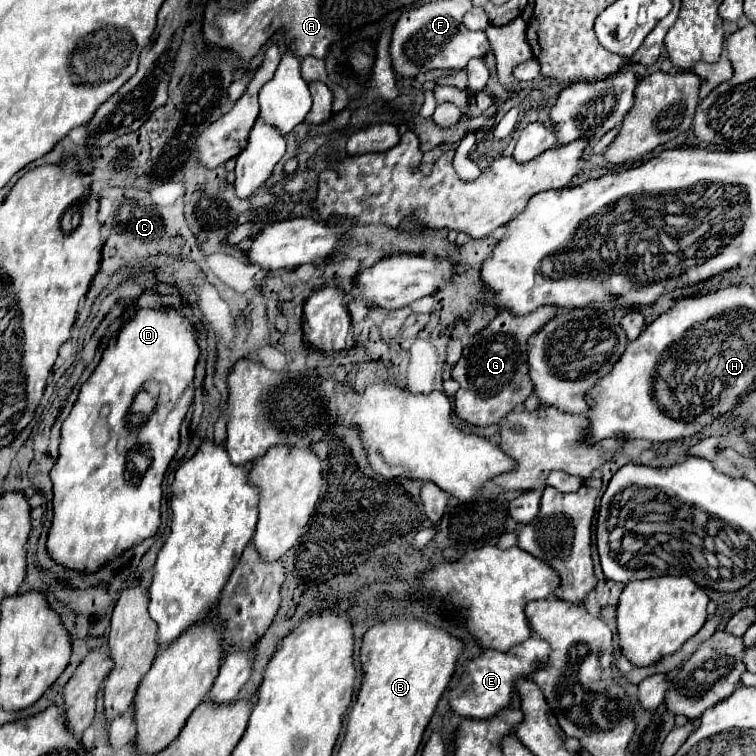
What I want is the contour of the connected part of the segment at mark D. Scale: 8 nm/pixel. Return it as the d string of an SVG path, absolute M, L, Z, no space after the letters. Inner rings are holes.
M135 308L131 318L125 322L121 332L115 340L111 340L103 352L101 362L89 376L89 380L81 386L77 402L69 418L63 422L61 430L61 446L59 446L59 460L51 470L53 480L53 524L49 530L47 550L53 560L71 568L93 572L101 568L107 560L113 560L123 550L139 544L141 540L153 536L159 528L159 506L161 506L161 482L165 470L179 448L179 426L193 402L193 378L195 366L199 360L199 346L197 346L197 328L195 324L179 310L179 308ZM155 380L159 382L159 396L149 416L149 430L145 430L145 440L139 436L139 444L147 446L151 452L151 462L141 476L129 478L127 472L127 450L119 448L119 436L125 436L125 416L133 404L135 394L141 390L143 382ZM105 418L107 424L107 442L97 444L95 440L95 424Z

